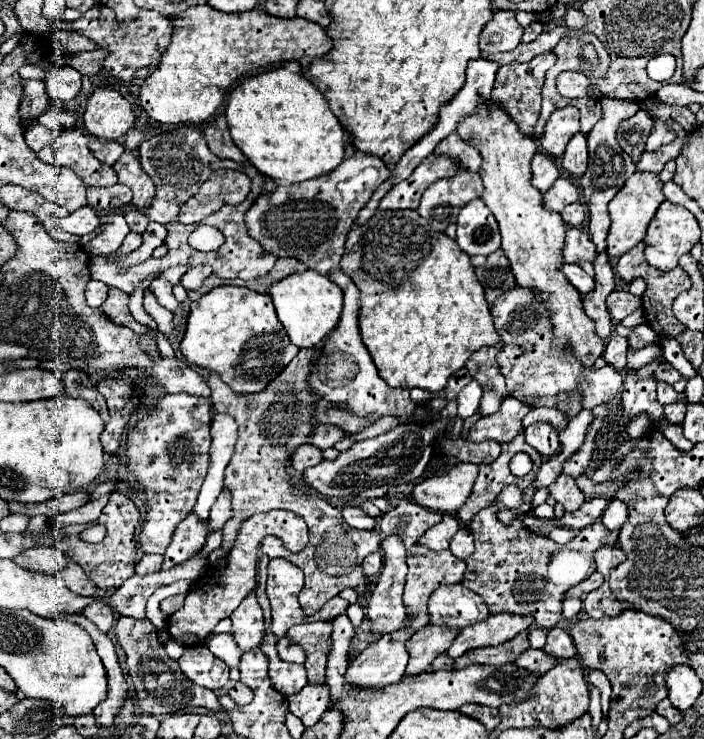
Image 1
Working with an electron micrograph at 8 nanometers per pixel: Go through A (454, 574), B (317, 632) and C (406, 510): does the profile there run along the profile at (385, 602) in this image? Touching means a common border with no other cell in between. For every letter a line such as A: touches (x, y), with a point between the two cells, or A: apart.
A: touches (404, 588)
B: apart
C: touches (397, 538)

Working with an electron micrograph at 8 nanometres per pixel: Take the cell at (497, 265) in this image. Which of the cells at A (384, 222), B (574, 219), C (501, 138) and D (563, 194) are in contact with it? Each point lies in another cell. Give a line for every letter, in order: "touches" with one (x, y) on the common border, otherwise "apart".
A: touches (482, 287)
B: apart
C: touches (509, 265)
D: apart

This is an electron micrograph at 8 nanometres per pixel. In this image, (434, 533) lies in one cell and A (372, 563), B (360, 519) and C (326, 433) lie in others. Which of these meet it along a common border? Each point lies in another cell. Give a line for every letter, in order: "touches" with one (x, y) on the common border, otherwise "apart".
A: apart
B: apart
C: apart

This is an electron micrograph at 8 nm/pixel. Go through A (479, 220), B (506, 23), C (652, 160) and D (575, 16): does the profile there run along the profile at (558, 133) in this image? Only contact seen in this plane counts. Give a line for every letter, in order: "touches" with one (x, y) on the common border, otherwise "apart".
A: apart
B: apart
C: apart
D: apart

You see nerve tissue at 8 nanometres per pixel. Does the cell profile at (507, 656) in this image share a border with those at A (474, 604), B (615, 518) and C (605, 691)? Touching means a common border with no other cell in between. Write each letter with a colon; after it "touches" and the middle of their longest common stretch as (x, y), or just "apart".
A: apart
B: apart
C: apart

